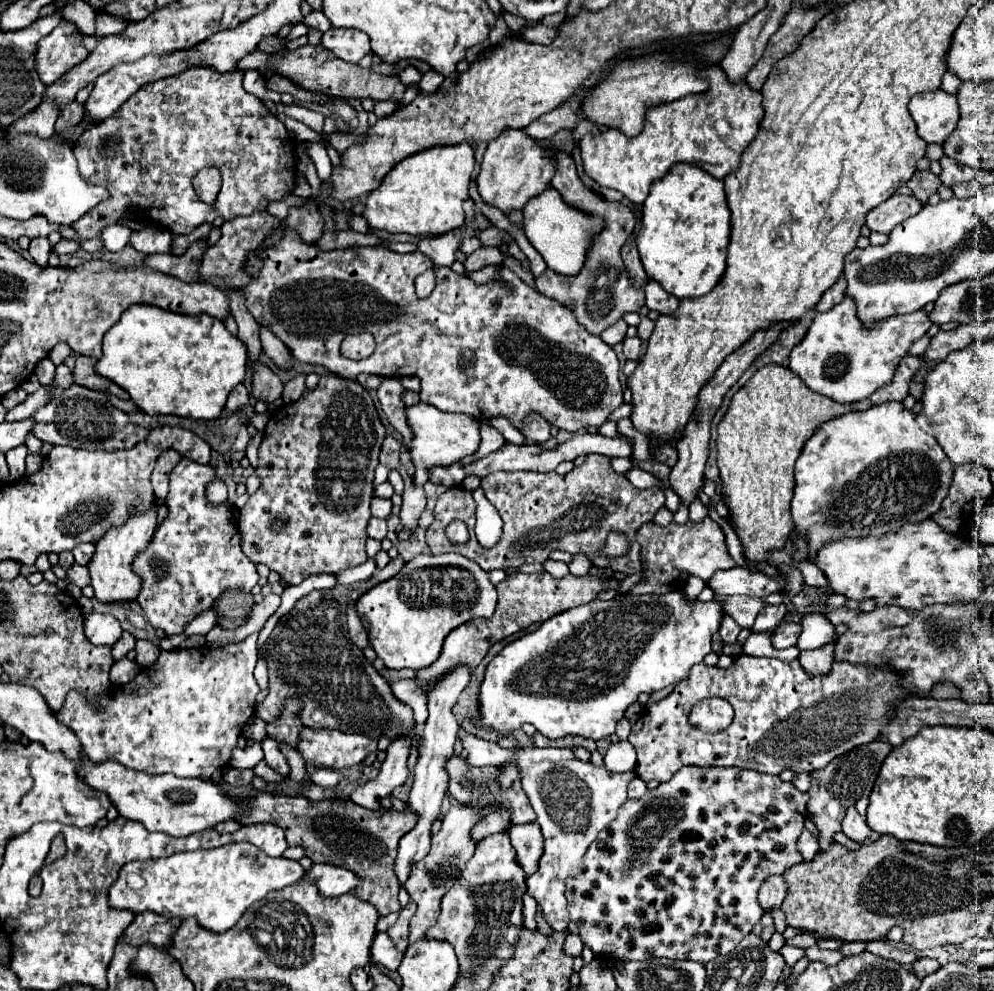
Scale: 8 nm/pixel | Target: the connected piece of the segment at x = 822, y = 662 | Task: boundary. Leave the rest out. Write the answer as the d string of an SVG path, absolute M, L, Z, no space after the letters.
M834 643L824 645L824 647L820 647L820 649L814 649L814 651L802 651L800 657L798 657L800 667L802 667L810 677L826 675L832 668L832 651L834 651Z

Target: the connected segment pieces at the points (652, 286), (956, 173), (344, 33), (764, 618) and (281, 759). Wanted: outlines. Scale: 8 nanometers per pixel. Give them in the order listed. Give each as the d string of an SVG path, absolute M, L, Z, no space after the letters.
M648 281L644 293L646 293L646 307L658 311L660 315L672 315L680 303L674 295L666 293L656 281Z
M942 157L940 159L942 163L942 173L940 173L940 181L946 185L946 187L954 187L956 183L968 183L968 181L974 181L976 179L976 171L962 165L962 163L956 163L954 159L950 157Z
M332 27L322 35L322 47L332 51L342 61L356 63L370 53L370 39L366 37L366 33L356 29Z
M786 603L768 605L768 607L764 607L764 609L758 613L752 631L756 631L756 633L760 633L760 631L770 631L770 629L774 629L774 627L784 619L784 615L786 615Z
M266 737L262 741L262 751L264 751L264 759L266 763L278 771L280 775L288 775L288 761L279 749L279 743L270 737Z

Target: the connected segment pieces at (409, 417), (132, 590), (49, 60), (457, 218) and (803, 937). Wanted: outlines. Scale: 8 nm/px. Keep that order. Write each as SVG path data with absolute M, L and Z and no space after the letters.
M418 403L406 407L406 421L412 429L412 443L410 443L410 459L416 467L414 483L424 485L428 481L428 471L432 467L448 467L456 461L462 461L468 455L474 455L480 447L480 423L474 417L458 415L458 413L444 413L432 405Z
M156 507L146 515L138 517L132 515L126 525L118 529L110 529L102 541L96 543L96 553L88 565L90 577L92 577L92 587L94 595L100 603L130 603L136 601L140 587L142 587L142 577L132 569L134 559L148 549L148 543L156 531Z
M62 19L58 27L38 43L36 71L40 75L40 81L52 85L68 69L84 61L86 55L88 49L82 43L80 29L74 23Z
M448 145L446 149L426 149L426 153L416 153L406 161L400 161L366 199L366 209L362 217L372 229L388 233L410 233L410 235L442 235L462 227L464 211L462 203L468 199L468 183L474 171L474 151L470 145Z
M800 933L800 935L792 937L792 939L788 939L786 943L788 943L788 945L796 945L796 947L804 947L804 949L808 949L808 947L816 945L816 937L810 935L810 933Z

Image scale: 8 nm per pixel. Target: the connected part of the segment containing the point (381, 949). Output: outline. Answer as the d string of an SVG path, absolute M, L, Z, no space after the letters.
M378 933L371 947L372 963L380 965L386 971L396 971L400 961L402 961L402 951L396 949L396 945L392 943L392 939L388 937L388 933Z

